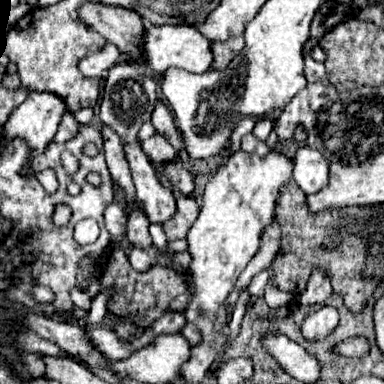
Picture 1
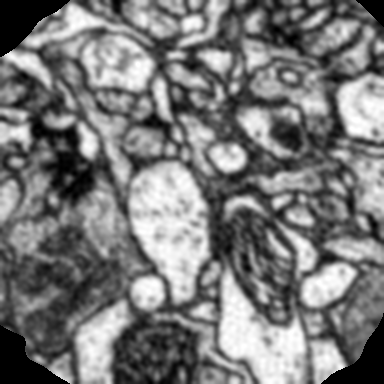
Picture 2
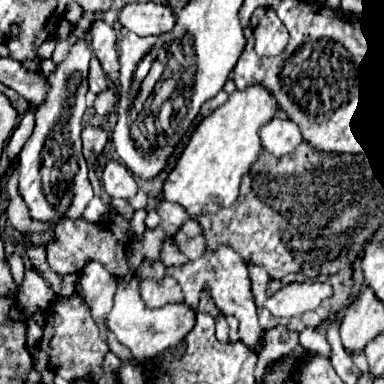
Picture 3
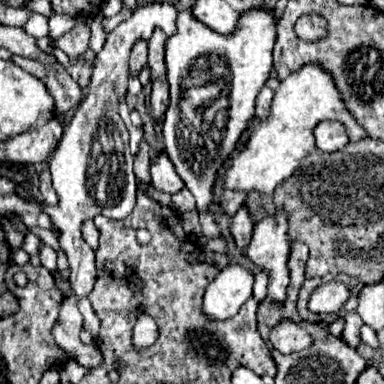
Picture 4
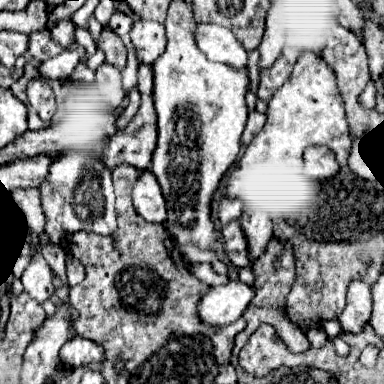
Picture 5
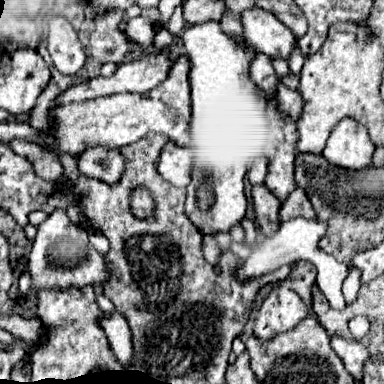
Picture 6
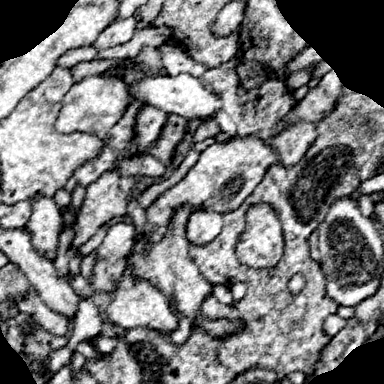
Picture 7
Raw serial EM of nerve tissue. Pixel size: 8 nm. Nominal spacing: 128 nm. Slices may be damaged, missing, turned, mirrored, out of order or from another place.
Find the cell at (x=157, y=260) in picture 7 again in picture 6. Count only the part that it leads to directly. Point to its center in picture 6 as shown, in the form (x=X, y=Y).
(x=120, y=120)

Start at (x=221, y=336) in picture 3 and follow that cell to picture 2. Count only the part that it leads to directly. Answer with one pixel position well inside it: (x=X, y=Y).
(x=16, y=114)

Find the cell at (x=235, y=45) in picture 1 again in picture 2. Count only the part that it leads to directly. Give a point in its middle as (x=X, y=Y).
(x=314, y=322)

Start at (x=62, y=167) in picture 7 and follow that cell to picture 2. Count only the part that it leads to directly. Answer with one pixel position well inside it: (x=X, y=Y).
(x=169, y=216)

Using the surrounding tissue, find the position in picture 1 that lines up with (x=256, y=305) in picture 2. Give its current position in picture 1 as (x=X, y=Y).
(x=252, y=86)

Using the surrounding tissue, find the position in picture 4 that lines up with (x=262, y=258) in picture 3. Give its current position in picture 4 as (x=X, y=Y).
(x=302, y=255)

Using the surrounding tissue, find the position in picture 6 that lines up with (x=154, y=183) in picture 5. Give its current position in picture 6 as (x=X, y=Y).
(x=176, y=150)

